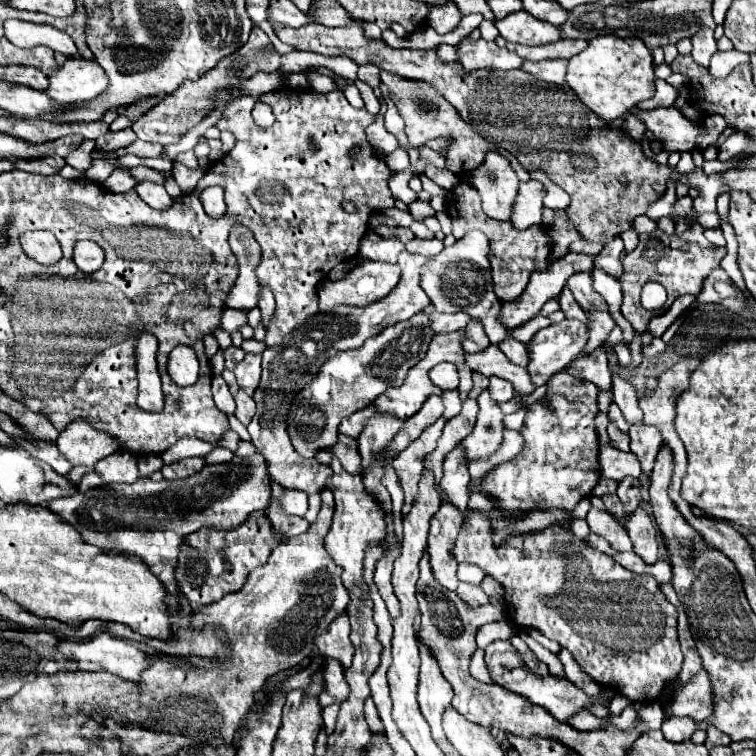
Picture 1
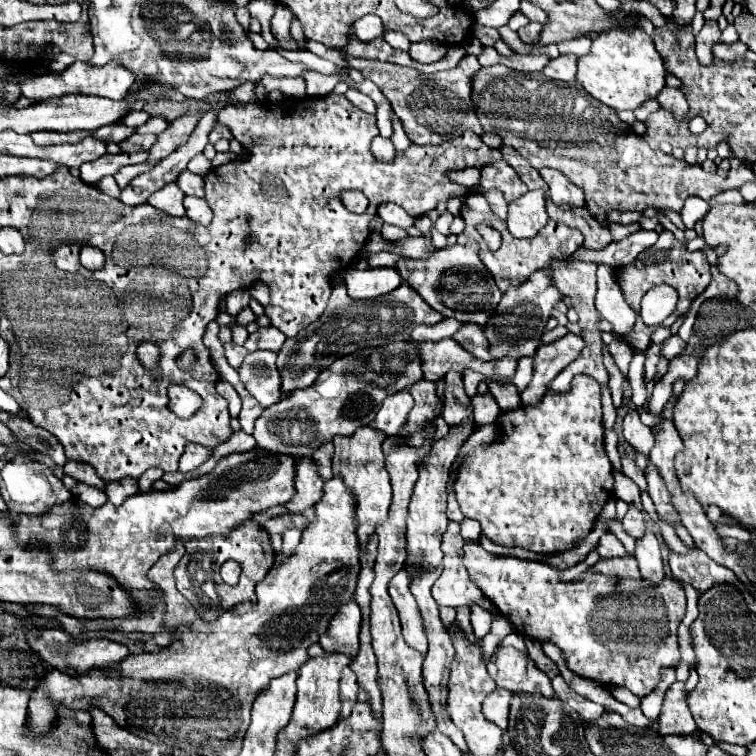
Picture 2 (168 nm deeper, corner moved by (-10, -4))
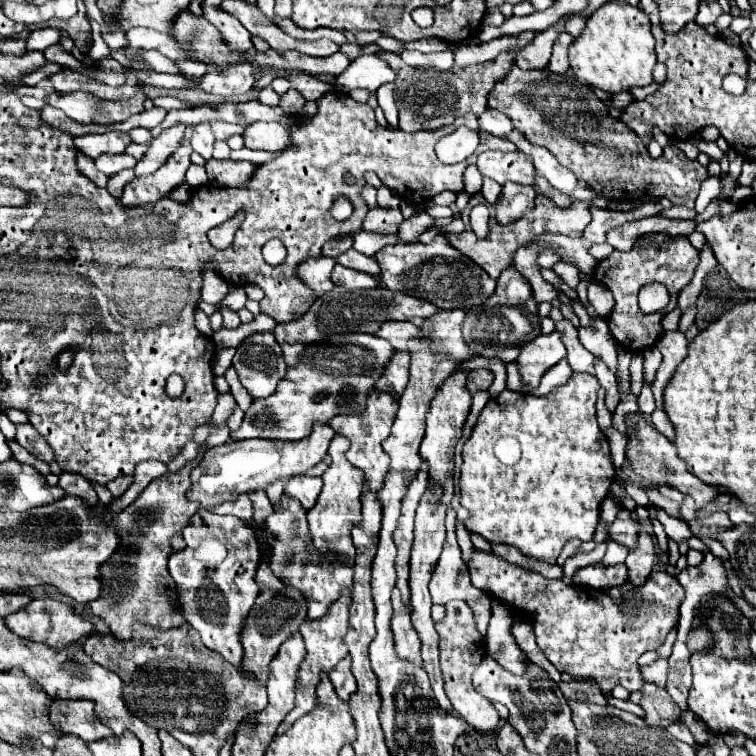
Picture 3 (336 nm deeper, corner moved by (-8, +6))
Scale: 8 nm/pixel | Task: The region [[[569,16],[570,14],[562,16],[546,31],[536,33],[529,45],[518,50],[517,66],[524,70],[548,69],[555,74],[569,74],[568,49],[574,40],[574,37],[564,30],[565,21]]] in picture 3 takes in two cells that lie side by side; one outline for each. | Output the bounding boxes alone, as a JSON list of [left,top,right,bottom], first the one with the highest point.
[[516,14,570,70],[548,30,574,74]]

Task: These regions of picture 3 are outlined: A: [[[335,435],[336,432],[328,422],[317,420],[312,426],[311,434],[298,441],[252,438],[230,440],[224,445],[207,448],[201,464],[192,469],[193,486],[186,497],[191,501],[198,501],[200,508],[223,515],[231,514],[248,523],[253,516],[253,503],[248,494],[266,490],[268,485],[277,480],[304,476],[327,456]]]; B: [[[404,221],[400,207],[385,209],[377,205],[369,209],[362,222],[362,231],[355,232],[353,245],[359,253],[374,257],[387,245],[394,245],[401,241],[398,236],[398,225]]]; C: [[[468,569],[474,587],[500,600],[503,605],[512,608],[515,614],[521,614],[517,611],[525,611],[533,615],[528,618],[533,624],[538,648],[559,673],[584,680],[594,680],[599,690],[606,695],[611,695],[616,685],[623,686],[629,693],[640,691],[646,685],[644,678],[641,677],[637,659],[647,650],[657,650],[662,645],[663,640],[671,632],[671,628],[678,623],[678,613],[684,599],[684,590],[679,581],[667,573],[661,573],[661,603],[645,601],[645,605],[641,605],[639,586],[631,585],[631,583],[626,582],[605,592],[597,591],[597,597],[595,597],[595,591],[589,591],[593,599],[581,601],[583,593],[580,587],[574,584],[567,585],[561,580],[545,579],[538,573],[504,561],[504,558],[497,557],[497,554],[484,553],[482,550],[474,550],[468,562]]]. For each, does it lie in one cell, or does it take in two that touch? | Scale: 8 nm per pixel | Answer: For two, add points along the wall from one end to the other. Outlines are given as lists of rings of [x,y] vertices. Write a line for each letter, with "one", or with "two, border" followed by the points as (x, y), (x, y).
A: two, border (247, 494), (242, 492), (234, 500), (222, 502), (212, 509)
B: two, border (362, 230), (387, 235), (397, 234)
C: one

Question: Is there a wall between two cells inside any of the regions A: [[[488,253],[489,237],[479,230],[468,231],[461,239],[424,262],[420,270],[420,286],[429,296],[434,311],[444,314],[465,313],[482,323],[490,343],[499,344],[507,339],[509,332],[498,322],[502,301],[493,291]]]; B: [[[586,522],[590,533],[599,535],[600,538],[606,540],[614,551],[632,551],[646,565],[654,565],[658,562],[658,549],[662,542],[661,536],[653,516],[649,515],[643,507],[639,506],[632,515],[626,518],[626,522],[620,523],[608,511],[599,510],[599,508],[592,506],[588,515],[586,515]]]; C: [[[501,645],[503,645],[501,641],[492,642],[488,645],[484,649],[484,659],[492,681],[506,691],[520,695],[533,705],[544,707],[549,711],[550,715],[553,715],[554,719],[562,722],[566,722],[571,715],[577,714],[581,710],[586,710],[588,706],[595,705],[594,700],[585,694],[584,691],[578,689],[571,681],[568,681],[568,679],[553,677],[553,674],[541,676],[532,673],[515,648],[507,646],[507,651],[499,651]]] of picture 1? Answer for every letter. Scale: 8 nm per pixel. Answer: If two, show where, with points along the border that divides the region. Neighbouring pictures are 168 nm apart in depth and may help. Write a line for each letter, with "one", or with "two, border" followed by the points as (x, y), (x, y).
A: one
B: two, border (623, 523), (622, 525), (629, 537), (632, 550)
C: one

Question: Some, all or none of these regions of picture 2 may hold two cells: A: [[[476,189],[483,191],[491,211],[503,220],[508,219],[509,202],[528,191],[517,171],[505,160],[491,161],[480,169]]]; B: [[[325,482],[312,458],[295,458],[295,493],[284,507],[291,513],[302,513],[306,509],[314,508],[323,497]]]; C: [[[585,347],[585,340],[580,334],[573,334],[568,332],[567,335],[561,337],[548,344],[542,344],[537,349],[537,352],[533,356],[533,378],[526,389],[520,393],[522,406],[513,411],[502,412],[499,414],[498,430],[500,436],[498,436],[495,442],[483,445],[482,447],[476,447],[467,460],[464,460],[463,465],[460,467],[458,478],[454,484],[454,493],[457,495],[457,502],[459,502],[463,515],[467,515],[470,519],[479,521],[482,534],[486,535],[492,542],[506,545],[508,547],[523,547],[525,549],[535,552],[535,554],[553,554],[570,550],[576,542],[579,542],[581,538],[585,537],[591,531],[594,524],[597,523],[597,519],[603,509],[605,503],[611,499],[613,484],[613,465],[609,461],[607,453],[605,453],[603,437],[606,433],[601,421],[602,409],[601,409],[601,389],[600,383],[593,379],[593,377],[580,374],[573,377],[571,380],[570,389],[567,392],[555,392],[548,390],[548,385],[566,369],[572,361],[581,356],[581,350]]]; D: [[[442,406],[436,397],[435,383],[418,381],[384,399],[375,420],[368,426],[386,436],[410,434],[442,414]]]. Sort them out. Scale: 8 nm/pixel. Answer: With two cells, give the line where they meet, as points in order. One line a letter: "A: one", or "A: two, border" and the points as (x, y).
A: two, border (483, 191), (489, 188), (497, 189), (508, 202)
B: one
C: two, border (548, 390), (538, 402), (533, 405), (522, 406)
D: two, border (408, 388), (413, 405), (400, 433)

